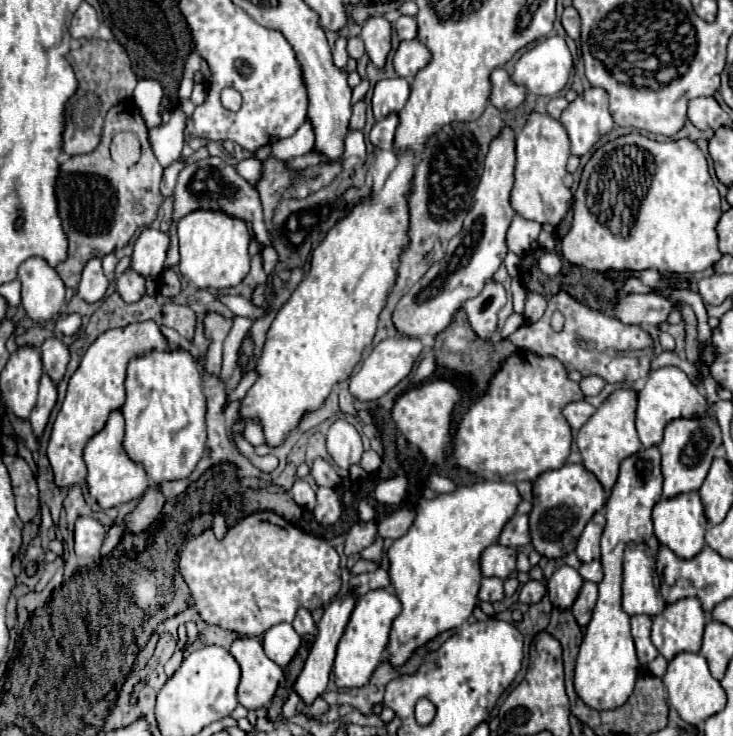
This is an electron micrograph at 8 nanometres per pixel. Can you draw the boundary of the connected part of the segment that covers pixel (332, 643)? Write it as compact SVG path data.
M343 596L343 598L337 598L333 604L329 604L323 612L323 618L319 620L319 632L317 632L317 638L309 650L309 658L299 674L299 678L295 680L295 692L297 696L305 702L305 704L311 704L315 698L323 696L323 692L327 690L327 682L329 682L329 672L333 668L333 658L335 658L335 648L337 648L337 642L339 638L343 636L343 630L345 630L345 624L353 612L353 604L355 600L349 598L349 596Z

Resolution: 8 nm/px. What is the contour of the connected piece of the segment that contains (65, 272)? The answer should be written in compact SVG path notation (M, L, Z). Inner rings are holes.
M133 100L117 102L105 116L103 134L99 146L83 156L71 156L59 166L59 176L55 180L55 200L57 200L57 212L61 218L63 232L69 240L67 258L57 264L57 272L67 288L77 288L81 280L81 270L85 268L85 262L89 258L105 254L113 250L121 250L127 246L127 242L133 238L135 230L141 226L149 226L157 218L159 206L165 202L163 194L159 192L159 182L163 176L163 166L157 162L153 148L149 144L147 126L143 118L139 116ZM131 130L139 134L143 154L141 160L133 168L119 168L109 156L109 142L115 132ZM141 198L145 204L143 214L135 214L133 200Z

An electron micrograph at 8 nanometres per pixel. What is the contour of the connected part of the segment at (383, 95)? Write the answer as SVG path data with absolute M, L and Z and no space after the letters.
M405 78L381 80L373 94L373 114L377 120L391 112L401 112L409 100L409 82Z

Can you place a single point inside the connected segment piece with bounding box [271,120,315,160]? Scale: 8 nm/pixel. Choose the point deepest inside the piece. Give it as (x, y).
(302, 141)

